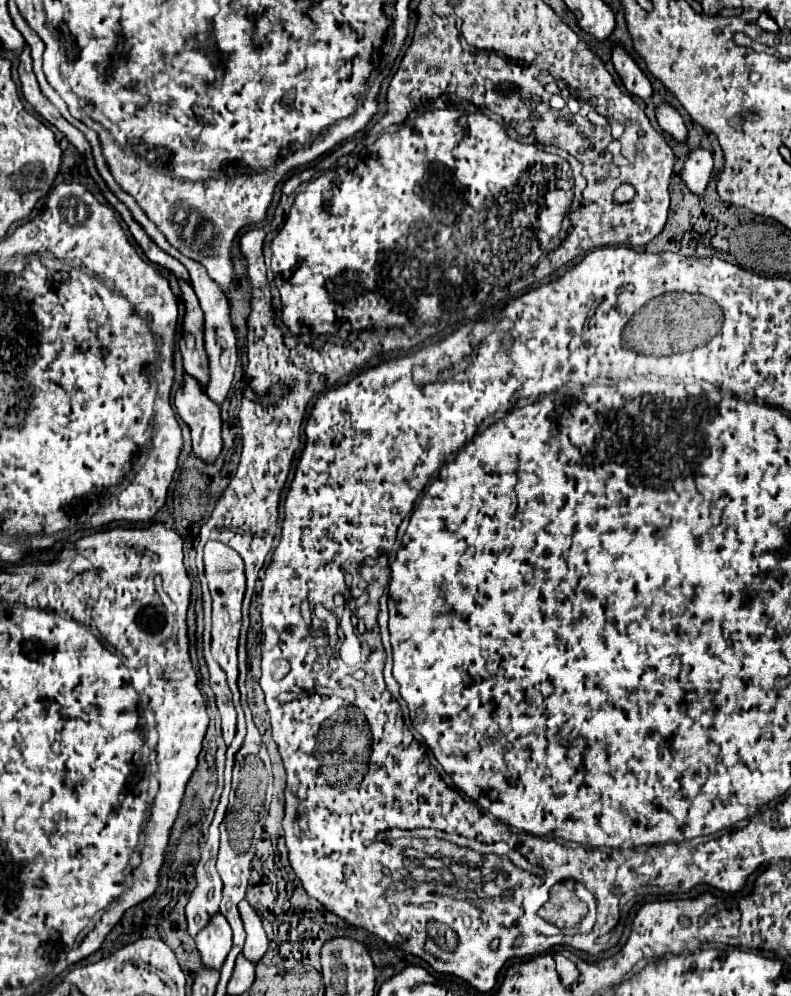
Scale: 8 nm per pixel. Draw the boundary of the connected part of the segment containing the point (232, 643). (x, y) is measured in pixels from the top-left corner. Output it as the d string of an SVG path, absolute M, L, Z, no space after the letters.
M208 542L204 546L204 566L206 578L210 584L212 594L212 656L222 666L228 676L228 686L234 694L234 706L240 706L240 692L238 692L238 636L242 628L242 598L246 590L246 576L244 576L244 562L236 550L222 542Z

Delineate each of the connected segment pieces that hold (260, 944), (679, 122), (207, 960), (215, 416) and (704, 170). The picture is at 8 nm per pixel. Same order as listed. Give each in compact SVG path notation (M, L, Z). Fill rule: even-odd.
M242 900L238 908L240 908L240 916L244 922L244 930L246 930L246 944L244 944L242 954L250 962L256 964L268 950L268 938L266 938L266 932L262 928L262 922L260 922L258 914L254 912L254 908L246 900Z
M666 102L664 104L658 104L656 106L656 120L658 120L660 128L664 132L668 132L674 140L678 140L678 142L684 142L686 140L686 134L688 134L686 124L684 124L682 116L678 114L678 110L674 106L670 106Z
M216 914L210 924L196 936L196 946L202 954L202 966L220 972L232 948L232 930L222 914Z
M184 376L182 390L176 392L174 406L178 416L188 424L192 436L192 452L206 464L216 462L222 450L220 438L220 408L208 400L206 392L194 382L194 378Z
M692 148L682 164L680 178L694 192L702 194L708 186L708 178L712 174L712 154L704 148Z

